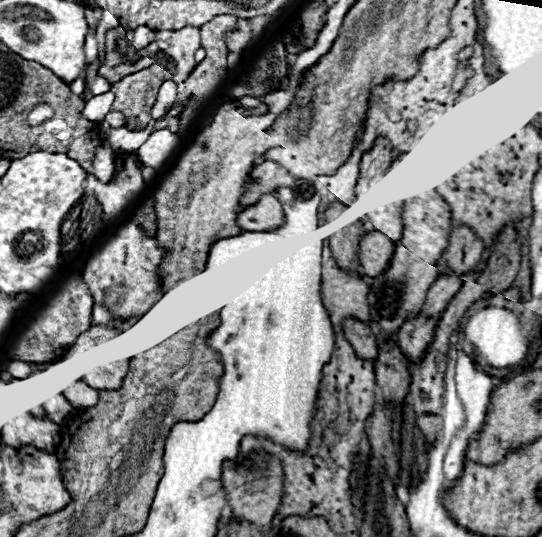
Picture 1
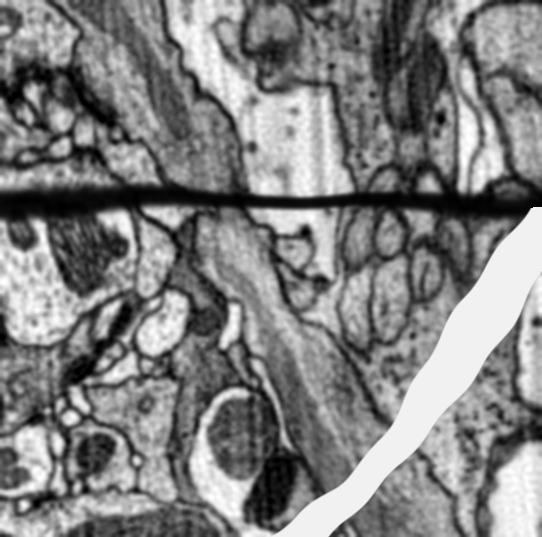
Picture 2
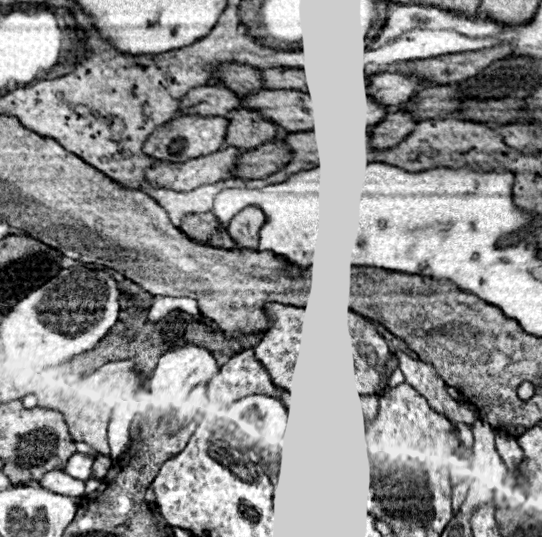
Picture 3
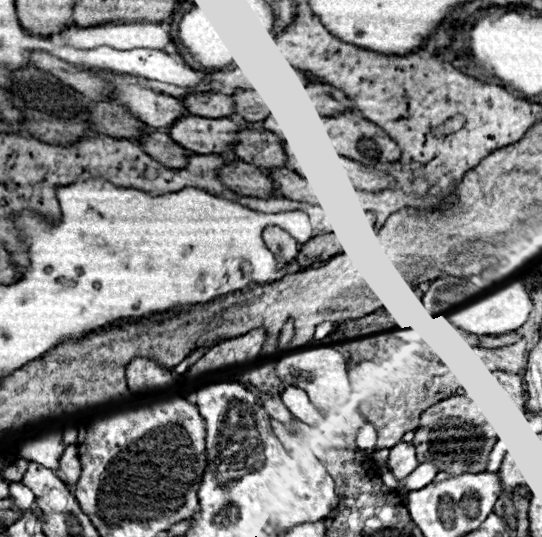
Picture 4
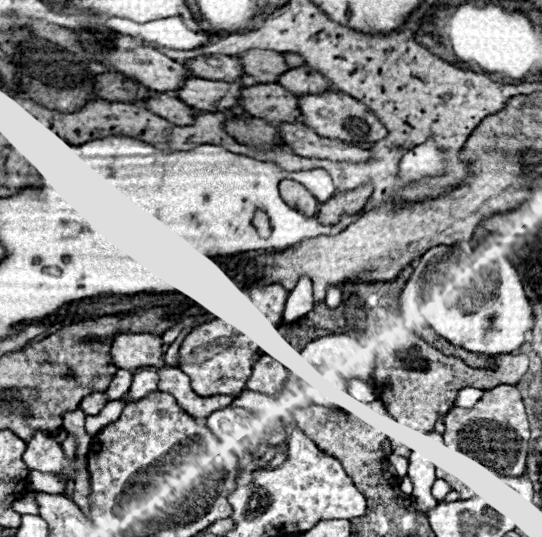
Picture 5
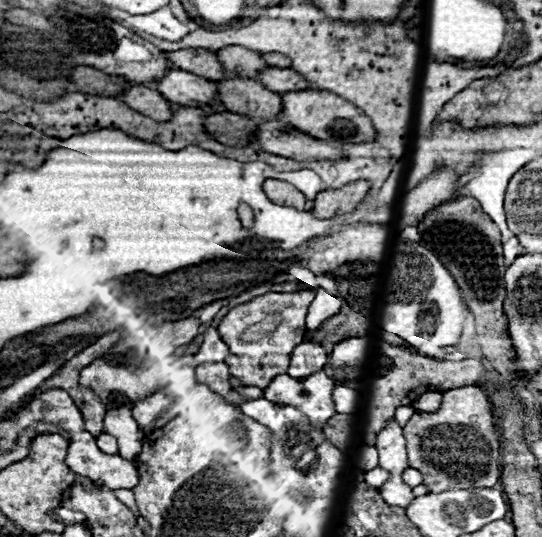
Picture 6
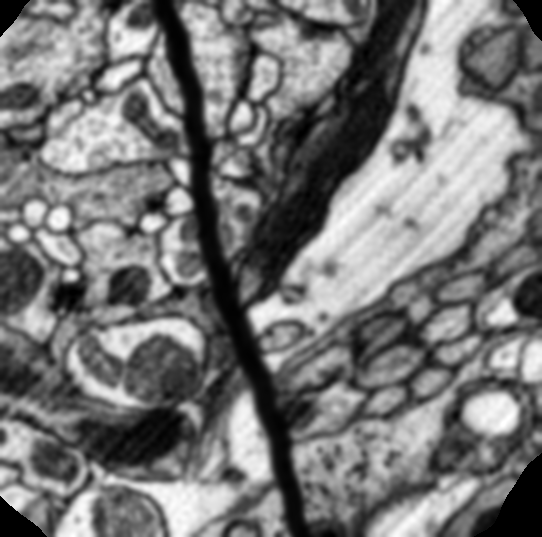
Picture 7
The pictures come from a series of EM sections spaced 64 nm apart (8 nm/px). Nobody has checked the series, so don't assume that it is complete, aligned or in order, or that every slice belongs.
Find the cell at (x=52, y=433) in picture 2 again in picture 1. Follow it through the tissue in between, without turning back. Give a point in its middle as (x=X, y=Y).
(x=90, y=51)

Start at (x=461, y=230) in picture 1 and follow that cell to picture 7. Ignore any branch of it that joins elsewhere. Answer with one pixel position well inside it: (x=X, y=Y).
(x=384, y=401)

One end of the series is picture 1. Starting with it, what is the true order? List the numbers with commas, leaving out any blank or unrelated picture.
1, 2, 3, 4, 5, 6, 7

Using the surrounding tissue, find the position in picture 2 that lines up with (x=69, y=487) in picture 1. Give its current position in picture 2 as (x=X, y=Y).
(x=81, y=42)

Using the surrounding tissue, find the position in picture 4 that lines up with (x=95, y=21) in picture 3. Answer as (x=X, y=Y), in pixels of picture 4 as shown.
(x=451, y=24)

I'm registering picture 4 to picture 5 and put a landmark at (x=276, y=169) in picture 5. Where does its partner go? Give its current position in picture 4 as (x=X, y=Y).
(x=257, y=211)

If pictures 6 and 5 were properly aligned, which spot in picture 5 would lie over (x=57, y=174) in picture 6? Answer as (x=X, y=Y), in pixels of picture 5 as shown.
(x=27, y=196)

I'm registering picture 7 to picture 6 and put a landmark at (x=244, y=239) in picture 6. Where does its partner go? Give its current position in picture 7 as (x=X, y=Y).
(x=272, y=274)

